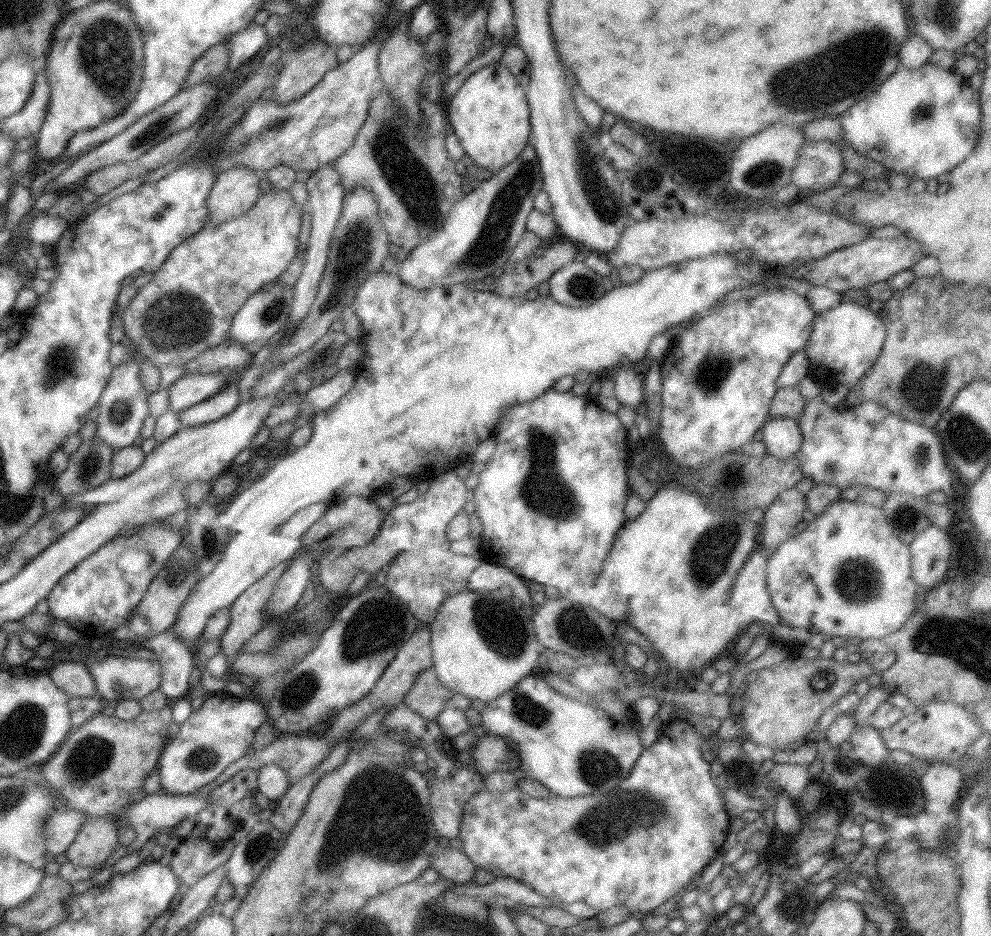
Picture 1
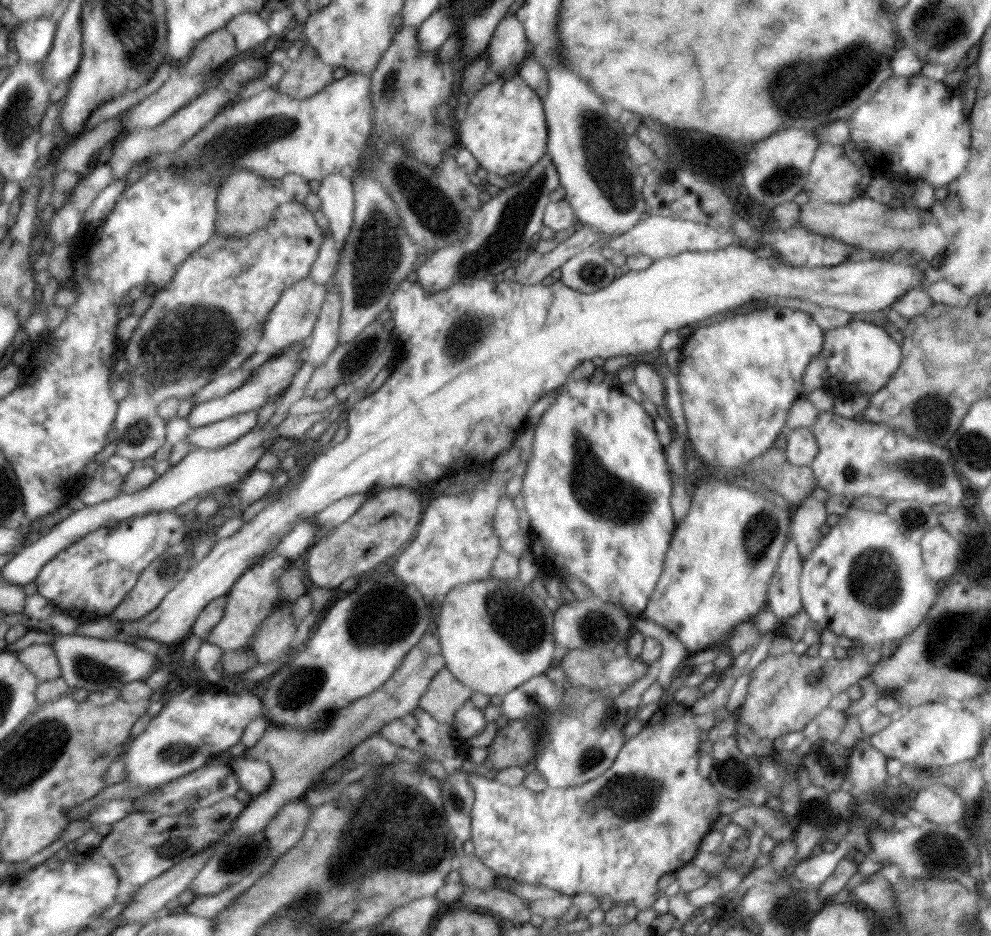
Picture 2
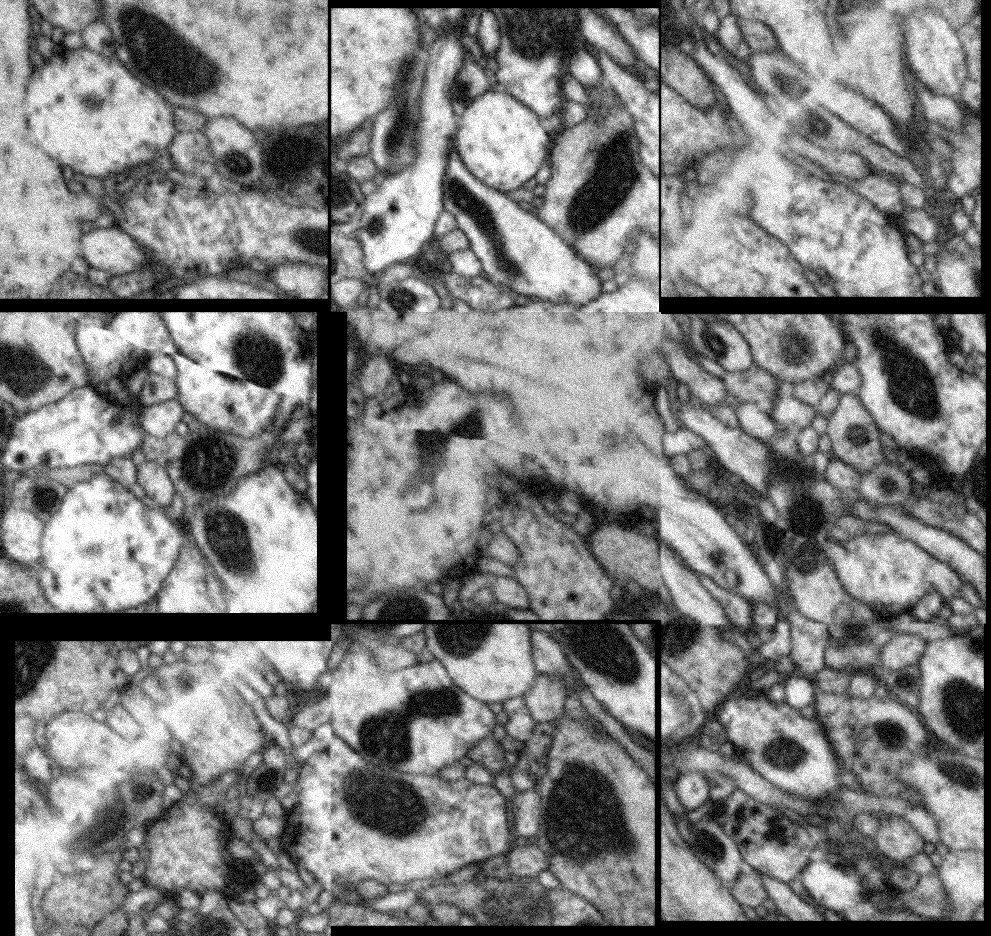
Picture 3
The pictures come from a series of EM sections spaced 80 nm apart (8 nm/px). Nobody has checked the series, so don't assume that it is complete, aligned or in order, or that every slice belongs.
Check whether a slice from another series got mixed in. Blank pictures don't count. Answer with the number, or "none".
none

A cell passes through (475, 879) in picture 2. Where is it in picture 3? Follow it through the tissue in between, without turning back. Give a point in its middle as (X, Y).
(526, 862)

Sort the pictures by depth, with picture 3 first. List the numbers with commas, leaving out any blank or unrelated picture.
3, 1, 2

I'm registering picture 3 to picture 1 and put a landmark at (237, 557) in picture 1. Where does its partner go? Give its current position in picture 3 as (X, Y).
(743, 562)

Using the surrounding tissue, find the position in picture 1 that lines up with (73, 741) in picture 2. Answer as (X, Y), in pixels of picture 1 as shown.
(120, 750)

